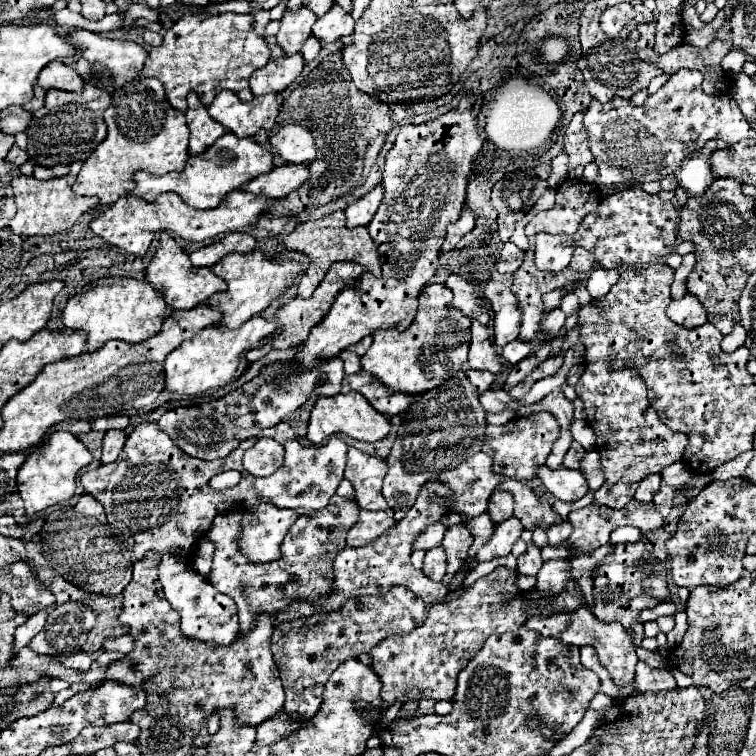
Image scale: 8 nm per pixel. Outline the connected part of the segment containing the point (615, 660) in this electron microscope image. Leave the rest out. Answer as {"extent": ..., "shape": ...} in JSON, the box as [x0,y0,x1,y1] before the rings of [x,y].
{"extent":[526,608,638,700],"shape":[[[578,608],[576,612],[570,612],[570,614],[552,614],[548,618],[546,616],[532,616],[532,618],[528,618],[526,626],[536,630],[536,632],[540,632],[542,636],[552,636],[552,638],[558,638],[558,640],[562,640],[566,644],[596,648],[596,652],[600,656],[600,664],[610,672],[612,680],[620,686],[618,700],[624,700],[624,698],[636,694],[636,690],[632,686],[635,667],[638,662],[636,647],[633,645],[626,629],[622,628],[618,622],[612,622],[612,624],[600,622],[598,618],[594,618],[594,614],[588,608]]]}

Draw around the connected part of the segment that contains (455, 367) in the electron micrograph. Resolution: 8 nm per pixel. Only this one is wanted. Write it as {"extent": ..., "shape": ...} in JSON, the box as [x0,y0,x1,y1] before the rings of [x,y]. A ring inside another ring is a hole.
{"extent":[362,284,470,394],"shape":[[[444,284],[424,286],[418,298],[418,314],[404,330],[378,330],[368,352],[362,356],[362,368],[382,380],[390,390],[424,394],[452,378],[468,360],[470,318],[450,306],[452,292]]]}

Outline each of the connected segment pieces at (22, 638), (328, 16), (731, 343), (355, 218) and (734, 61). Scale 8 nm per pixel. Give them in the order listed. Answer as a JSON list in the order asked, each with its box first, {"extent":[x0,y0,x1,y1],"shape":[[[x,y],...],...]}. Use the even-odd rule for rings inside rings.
[{"extent":[14,606,54,652],"shape":[[[54,606],[50,608],[50,610],[40,610],[38,614],[34,614],[34,616],[30,616],[18,630],[16,630],[16,640],[14,640],[14,650],[18,652],[20,648],[24,648],[40,630],[42,630],[42,626],[44,626],[44,622],[46,622],[46,618],[48,618],[48,614],[54,610]]]},{"extent":[312,4,354,42],"shape":[[[334,4],[320,20],[316,20],[312,30],[312,36],[320,42],[336,42],[348,34],[354,34],[354,18],[338,4]]]},{"extent":[722,324,747,352],"shape":[[[736,324],[734,330],[732,330],[728,336],[724,336],[724,340],[722,340],[722,350],[724,350],[724,352],[734,352],[734,350],[744,344],[746,337],[747,331],[744,327],[741,324]]]},{"extent":[346,186,384,228],"shape":[[[376,186],[372,192],[368,192],[366,196],[362,196],[358,202],[350,204],[346,208],[346,218],[348,218],[348,226],[356,228],[356,226],[368,226],[370,220],[374,218],[380,202],[382,202],[384,190],[382,186]]]},{"extent":[722,50,748,74],"shape":[[[730,50],[730,52],[724,56],[724,60],[722,60],[722,68],[724,68],[726,72],[738,74],[738,72],[742,70],[742,66],[744,66],[746,60],[748,60],[748,56],[742,54],[740,50]]]}]

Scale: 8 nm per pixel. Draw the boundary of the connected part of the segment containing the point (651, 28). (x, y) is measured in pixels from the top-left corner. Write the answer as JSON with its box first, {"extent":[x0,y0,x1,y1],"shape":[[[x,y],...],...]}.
{"extent":[637,22,655,48],"shape":[[[655,22],[640,24],[637,27],[640,32],[638,48],[654,48],[655,45]]]}

